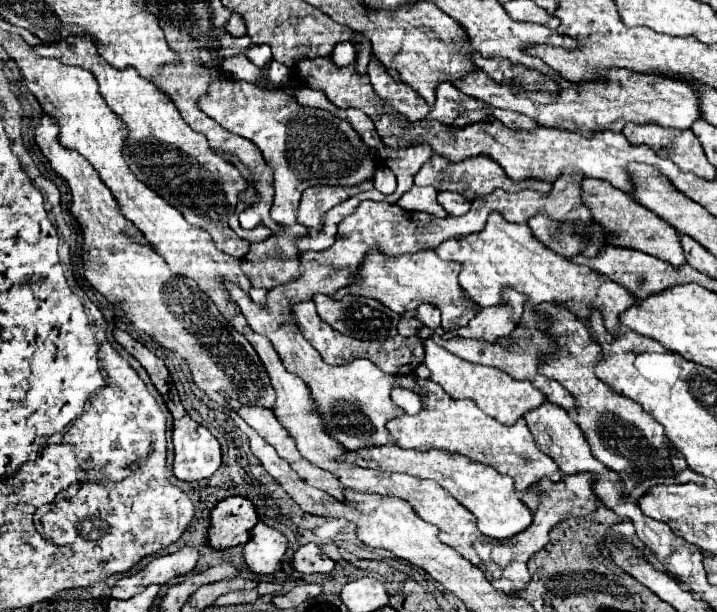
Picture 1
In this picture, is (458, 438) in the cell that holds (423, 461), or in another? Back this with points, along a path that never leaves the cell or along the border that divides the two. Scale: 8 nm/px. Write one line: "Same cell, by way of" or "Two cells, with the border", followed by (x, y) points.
Two cells, with the border (393, 445), (401, 449), (421, 451), (445, 450), (448, 454), (462, 455), (478, 464), (492, 467), (500, 472), (500, 474)

